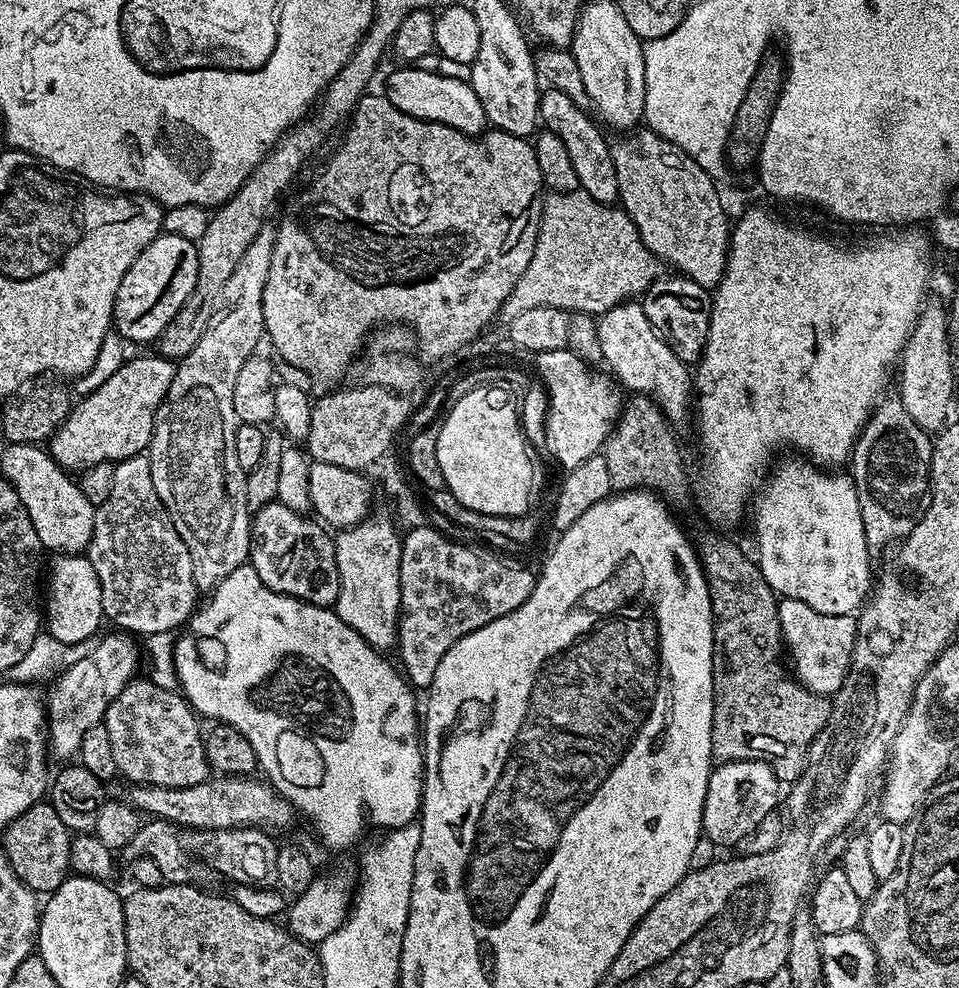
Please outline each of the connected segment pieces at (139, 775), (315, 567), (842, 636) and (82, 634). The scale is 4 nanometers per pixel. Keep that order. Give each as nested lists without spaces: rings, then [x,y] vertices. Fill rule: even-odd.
[[[137,678],[123,688],[122,692],[111,700],[110,706],[107,707],[107,712],[104,715],[102,721],[105,730],[110,739],[110,746],[113,747],[113,755],[116,764],[117,771],[123,776],[123,774],[129,779],[129,783],[135,784],[152,784],[160,786],[170,786],[171,788],[185,788],[186,786],[198,785],[202,781],[209,779],[210,765],[208,759],[205,758],[205,746],[204,746],[204,732],[200,730],[199,717],[192,711],[191,705],[183,695],[176,690],[160,688],[160,686],[154,684],[148,678]]]
[[[279,502],[255,509],[248,551],[250,563],[270,590],[293,596],[295,600],[305,600],[319,608],[332,608],[338,598],[336,541],[323,523],[308,518],[305,513],[290,510],[290,506]]]
[[[779,601],[780,634],[785,649],[792,648],[792,660],[796,663],[795,679],[820,696],[831,697],[840,687],[852,661],[856,641],[856,616],[818,614],[806,602]]]
[[[65,553],[57,555],[52,564],[50,582],[46,584],[46,628],[50,636],[61,644],[81,644],[88,639],[104,620],[101,602],[101,584],[93,564],[85,555]]]

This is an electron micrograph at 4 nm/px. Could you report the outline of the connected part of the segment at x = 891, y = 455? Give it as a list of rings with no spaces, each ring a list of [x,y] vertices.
[[[899,398],[881,399],[872,409],[850,457],[850,475],[856,484],[858,506],[862,510],[862,526],[866,530],[869,545],[895,545],[905,540],[914,526],[926,514],[932,501],[932,445],[933,437],[917,426],[906,412]]]

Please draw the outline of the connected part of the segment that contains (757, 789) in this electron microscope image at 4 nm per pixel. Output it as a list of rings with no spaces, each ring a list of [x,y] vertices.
[[[732,760],[730,763],[719,763],[712,771],[707,784],[706,802],[703,806],[703,835],[720,846],[739,845],[746,837],[752,835],[766,817],[773,812],[782,788],[776,772],[764,761]]]

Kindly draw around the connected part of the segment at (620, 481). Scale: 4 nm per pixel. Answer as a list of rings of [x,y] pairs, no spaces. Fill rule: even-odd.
[[[632,394],[627,397],[616,425],[602,449],[606,466],[610,466],[613,489],[617,493],[644,489],[665,494],[664,492],[680,492],[687,486],[684,460],[680,457],[680,448],[671,431],[673,429],[664,417],[664,412],[649,396]]]

